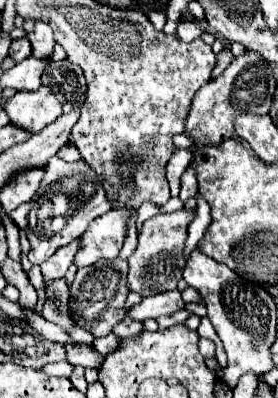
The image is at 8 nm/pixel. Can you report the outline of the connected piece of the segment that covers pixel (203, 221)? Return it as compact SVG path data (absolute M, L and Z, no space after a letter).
M197 195L197 215L187 229L189 235L187 235L187 241L185 241L185 247L183 247L185 259L189 259L189 255L195 251L195 247L201 241L207 227L209 227L209 205L207 205L207 201L203 201L203 197Z

